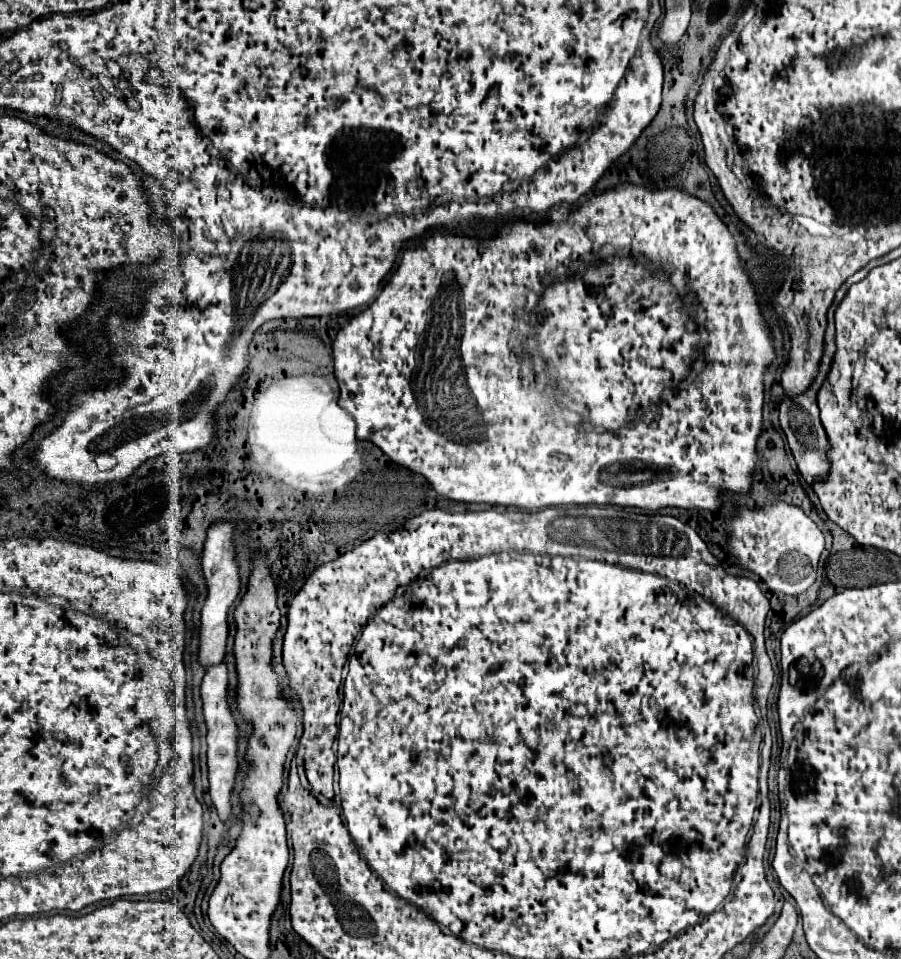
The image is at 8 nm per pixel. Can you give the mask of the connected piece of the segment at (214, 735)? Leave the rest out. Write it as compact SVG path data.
M226 660L212 664L206 668L206 676L202 682L202 702L204 702L204 718L208 726L208 778L210 778L210 796L218 810L218 816L224 824L228 824L232 816L232 790L238 774L238 724L228 706L228 666Z

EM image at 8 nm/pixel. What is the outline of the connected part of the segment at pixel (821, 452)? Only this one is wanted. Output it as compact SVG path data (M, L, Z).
M816 380L804 394L800 394L796 398L784 398L782 404L780 404L782 430L786 432L788 446L794 454L798 470L810 486L816 480L824 480L828 476L828 470L830 470L830 458L828 458L830 440L828 440L826 430L822 428L822 422L820 422L820 416L818 416L818 404L816 404L818 390L820 390L820 382Z

